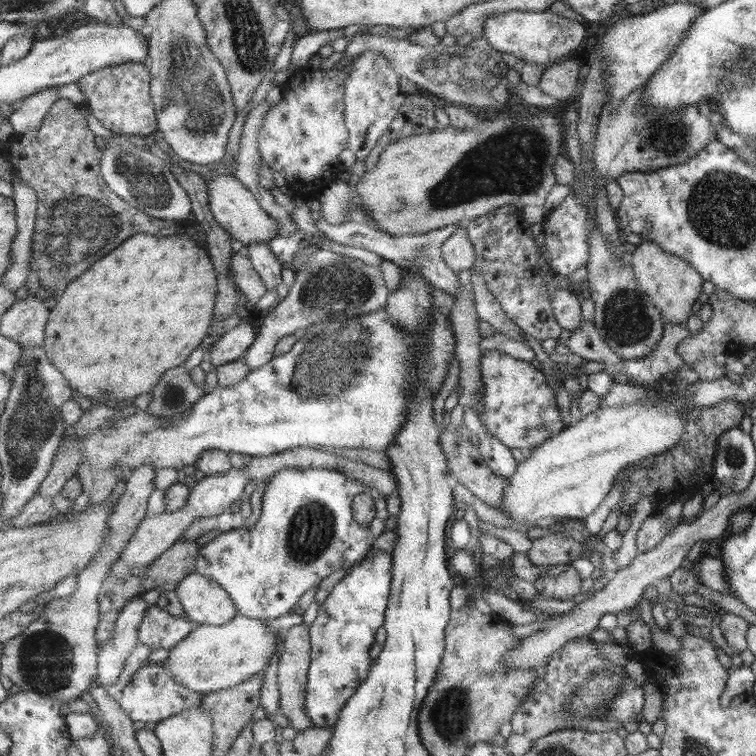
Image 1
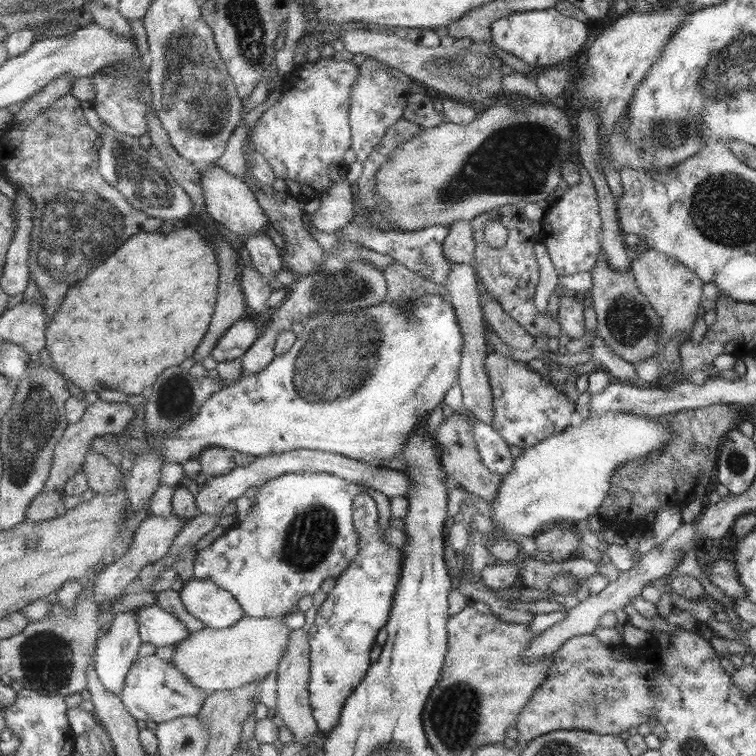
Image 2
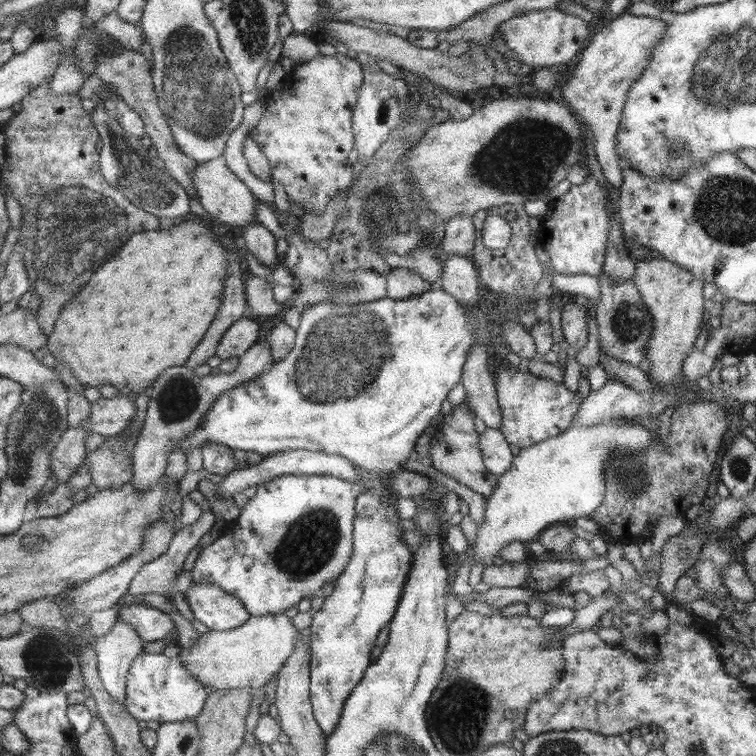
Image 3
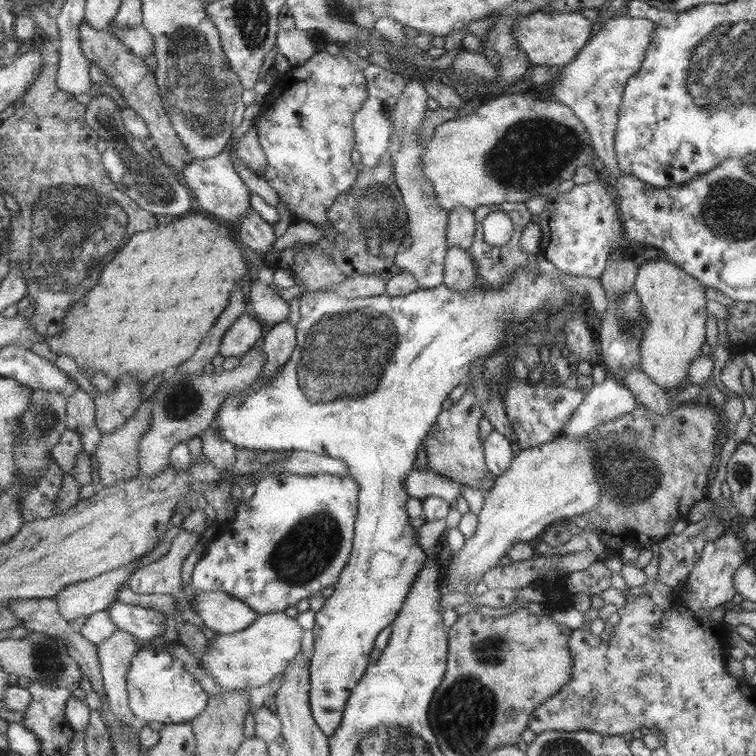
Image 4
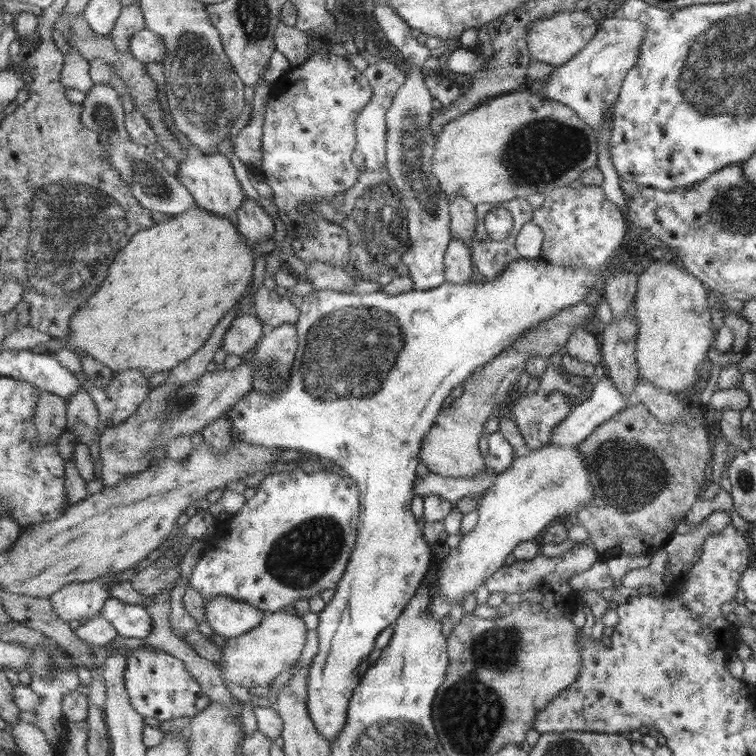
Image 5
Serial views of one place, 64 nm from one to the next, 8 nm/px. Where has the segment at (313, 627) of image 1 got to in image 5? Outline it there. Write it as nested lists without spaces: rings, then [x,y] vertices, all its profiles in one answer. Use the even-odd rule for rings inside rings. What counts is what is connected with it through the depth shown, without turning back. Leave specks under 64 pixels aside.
[[[615,254],[607,259],[599,269],[571,269],[565,267],[557,267],[545,261],[536,259],[525,259],[523,261],[513,261],[503,269],[503,275],[499,275],[493,281],[479,280],[479,282],[467,283],[465,285],[452,284],[445,282],[441,287],[419,291],[412,289],[410,292],[392,296],[384,291],[373,292],[367,295],[357,295],[345,292],[337,292],[333,290],[314,290],[312,293],[304,297],[304,301],[300,304],[301,318],[295,325],[298,329],[298,341],[300,342],[296,359],[291,371],[291,378],[287,380],[287,388],[283,392],[273,392],[273,394],[261,394],[261,392],[249,392],[243,400],[239,400],[238,404],[233,405],[233,409],[226,412],[226,416],[232,420],[234,440],[236,444],[248,442],[255,446],[266,446],[267,448],[290,448],[290,450],[305,450],[312,452],[323,459],[335,461],[341,467],[344,474],[354,478],[359,486],[360,500],[362,501],[362,511],[359,521],[359,538],[356,543],[355,550],[352,552],[350,563],[348,564],[345,574],[339,581],[334,599],[330,603],[326,603],[324,609],[318,613],[319,624],[316,628],[319,638],[318,652],[314,656],[310,668],[307,670],[308,675],[308,708],[311,718],[321,732],[321,736],[329,742],[333,742],[335,738],[339,738],[339,734],[343,732],[343,728],[347,724],[348,708],[354,690],[362,682],[363,675],[369,670],[369,656],[375,650],[375,640],[379,638],[379,634],[396,623],[401,616],[405,607],[410,603],[413,595],[418,591],[418,588],[425,578],[425,574],[431,568],[433,562],[433,551],[427,544],[425,536],[423,536],[423,528],[415,518],[412,511],[412,502],[415,498],[416,489],[415,483],[417,478],[417,466],[419,466],[420,455],[422,452],[422,444],[431,430],[431,427],[437,422],[439,413],[448,405],[451,390],[455,390],[457,386],[465,386],[467,379],[482,367],[484,364],[490,363],[496,359],[498,354],[505,351],[521,336],[525,336],[529,331],[532,331],[535,326],[543,324],[545,320],[551,320],[553,316],[557,316],[559,312],[565,310],[565,307],[575,306],[577,302],[590,300],[596,288],[600,288],[600,284],[607,272],[610,272],[615,263],[619,265],[619,257]]]

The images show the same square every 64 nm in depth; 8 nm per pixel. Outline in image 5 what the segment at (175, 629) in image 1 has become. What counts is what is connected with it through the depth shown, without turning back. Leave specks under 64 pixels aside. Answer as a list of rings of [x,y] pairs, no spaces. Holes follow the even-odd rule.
[[[110,596],[101,614],[125,638],[147,639],[154,631],[154,618],[144,606],[127,604]]]

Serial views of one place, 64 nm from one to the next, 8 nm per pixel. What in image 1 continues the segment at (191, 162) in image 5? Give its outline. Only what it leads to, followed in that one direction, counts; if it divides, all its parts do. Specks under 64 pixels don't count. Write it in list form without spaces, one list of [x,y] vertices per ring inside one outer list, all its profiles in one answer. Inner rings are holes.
[[[220,174],[207,182],[210,207],[217,222],[232,236],[247,247],[258,242],[270,242],[280,235],[279,221],[259,204],[257,197],[235,176]]]

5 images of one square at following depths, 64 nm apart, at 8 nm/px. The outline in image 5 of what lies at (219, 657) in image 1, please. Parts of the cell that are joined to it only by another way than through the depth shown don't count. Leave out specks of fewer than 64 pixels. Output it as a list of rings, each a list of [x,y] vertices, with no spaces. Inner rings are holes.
[[[293,610],[267,612],[257,628],[238,637],[226,637],[224,645],[220,648],[222,664],[215,663],[221,667],[226,684],[238,684],[247,691],[255,686],[266,687],[271,685],[279,674],[295,666],[301,652],[305,650],[305,640],[307,640],[307,626],[299,614]]]

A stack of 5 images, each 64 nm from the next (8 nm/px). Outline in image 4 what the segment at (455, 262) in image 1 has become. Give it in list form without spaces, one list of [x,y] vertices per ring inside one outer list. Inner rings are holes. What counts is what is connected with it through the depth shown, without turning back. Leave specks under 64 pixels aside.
[[[458,206],[450,213],[447,238],[448,246],[461,247],[470,253],[476,237],[476,214],[470,208]]]

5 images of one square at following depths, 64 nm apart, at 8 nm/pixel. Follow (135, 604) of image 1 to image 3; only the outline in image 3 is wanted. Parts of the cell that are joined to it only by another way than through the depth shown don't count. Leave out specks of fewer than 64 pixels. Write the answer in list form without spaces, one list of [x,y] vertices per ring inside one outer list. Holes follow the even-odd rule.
[[[121,619],[109,634],[93,640],[100,677],[116,703],[126,706],[128,676],[134,660],[143,652],[144,644],[136,628]]]

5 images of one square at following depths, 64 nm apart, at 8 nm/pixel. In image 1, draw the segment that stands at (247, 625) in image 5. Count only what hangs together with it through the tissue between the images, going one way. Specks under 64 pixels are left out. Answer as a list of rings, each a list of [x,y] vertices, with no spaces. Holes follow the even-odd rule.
[[[201,573],[185,576],[175,591],[186,616],[198,625],[223,626],[240,613],[229,593]]]

